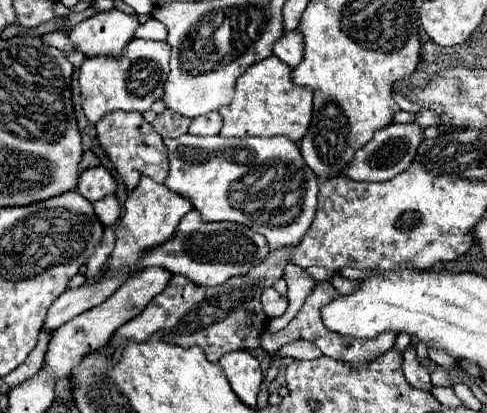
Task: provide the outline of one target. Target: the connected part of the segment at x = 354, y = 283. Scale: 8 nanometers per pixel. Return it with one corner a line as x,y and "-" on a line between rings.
338,274
330,278
332,286
340,292
340,294
354,294
358,288
360,288
360,282
358,280
348,280
348,278
340,278

